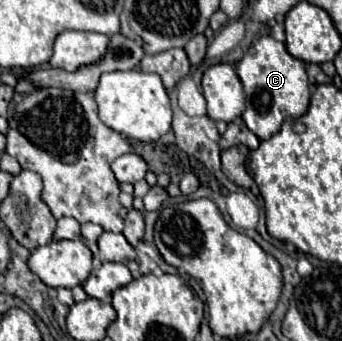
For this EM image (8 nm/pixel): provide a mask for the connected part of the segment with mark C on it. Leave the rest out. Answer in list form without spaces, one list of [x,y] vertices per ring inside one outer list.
[[[259,37],[253,41],[243,59],[237,63],[237,75],[247,95],[243,123],[259,139],[273,137],[285,119],[301,117],[309,107],[311,87],[307,81],[303,61],[289,55],[285,45],[275,41],[273,37]]]

